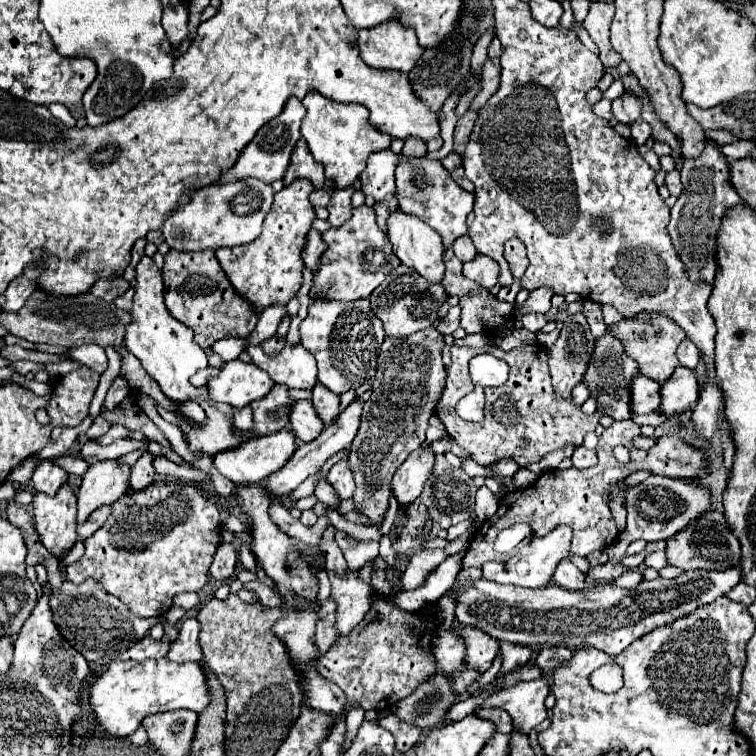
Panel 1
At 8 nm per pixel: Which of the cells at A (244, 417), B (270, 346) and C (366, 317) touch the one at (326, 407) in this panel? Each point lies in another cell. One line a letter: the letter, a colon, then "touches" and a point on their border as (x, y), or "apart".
A: apart
B: apart
C: touches (328, 389)

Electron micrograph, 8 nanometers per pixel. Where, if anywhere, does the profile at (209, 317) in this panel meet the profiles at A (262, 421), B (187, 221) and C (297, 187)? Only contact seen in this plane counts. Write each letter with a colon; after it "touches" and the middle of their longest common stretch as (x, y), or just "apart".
A: apart
B: touches (192, 251)
C: touches (231, 284)

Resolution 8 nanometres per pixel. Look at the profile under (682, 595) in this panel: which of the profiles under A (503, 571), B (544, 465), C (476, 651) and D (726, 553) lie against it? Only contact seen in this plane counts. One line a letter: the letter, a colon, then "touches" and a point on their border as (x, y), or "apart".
A: touches (515, 585)
B: apart
C: touches (483, 632)
D: touches (712, 569)

